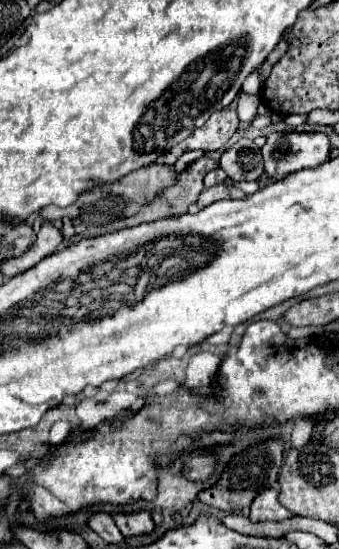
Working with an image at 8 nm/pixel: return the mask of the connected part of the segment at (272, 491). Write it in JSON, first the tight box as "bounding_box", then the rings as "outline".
{"bounding_box":[250,487,294,521],"outline":[[[270,487],[266,491],[262,491],[250,505],[250,519],[256,521],[282,521],[294,517],[294,513],[290,513],[288,509],[284,509],[278,503],[278,489]]]}

